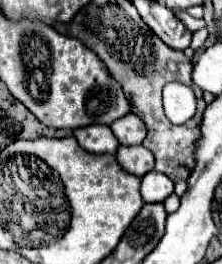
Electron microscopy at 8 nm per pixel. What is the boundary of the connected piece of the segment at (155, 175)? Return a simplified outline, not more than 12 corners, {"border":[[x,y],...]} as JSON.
{"border":[[156,170],[142,176],[144,202],[164,202],[174,182]]}

